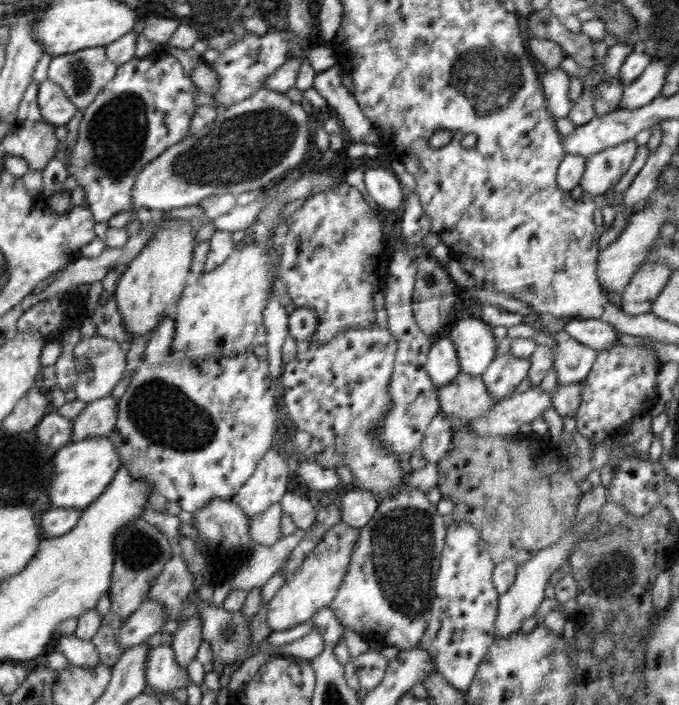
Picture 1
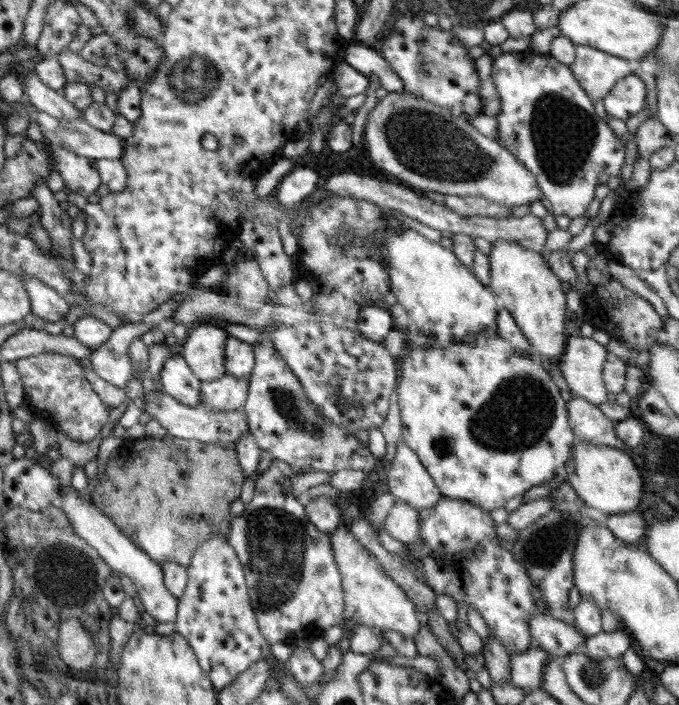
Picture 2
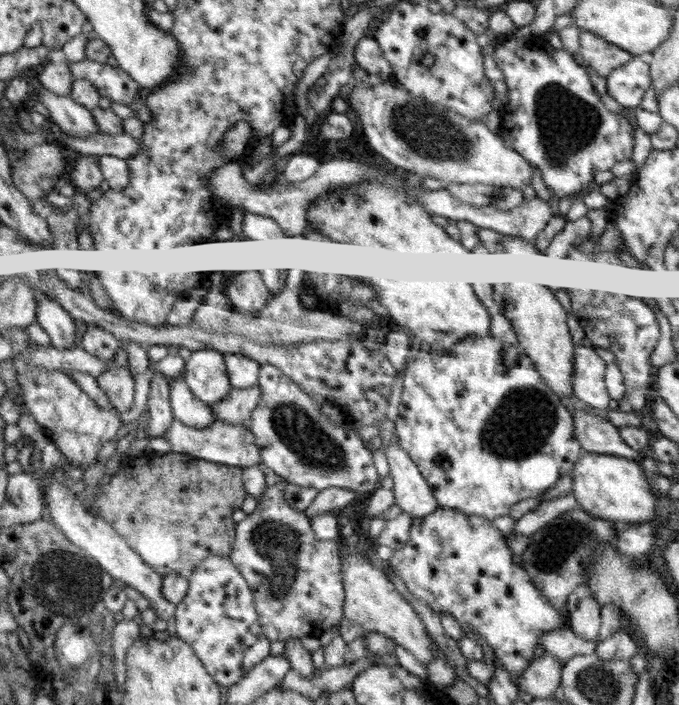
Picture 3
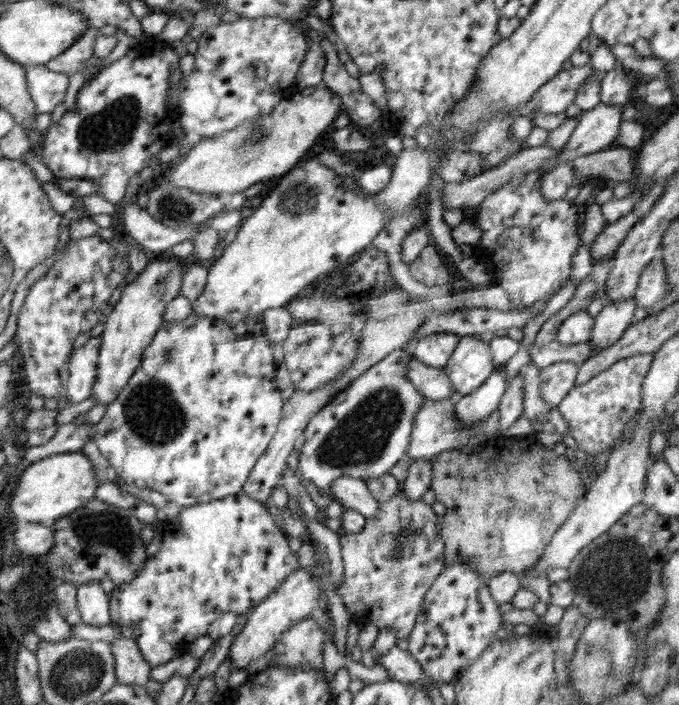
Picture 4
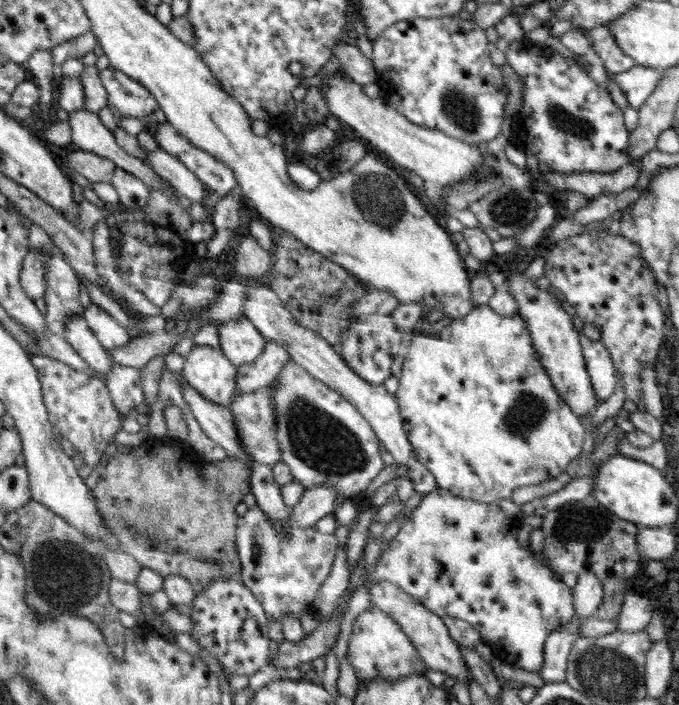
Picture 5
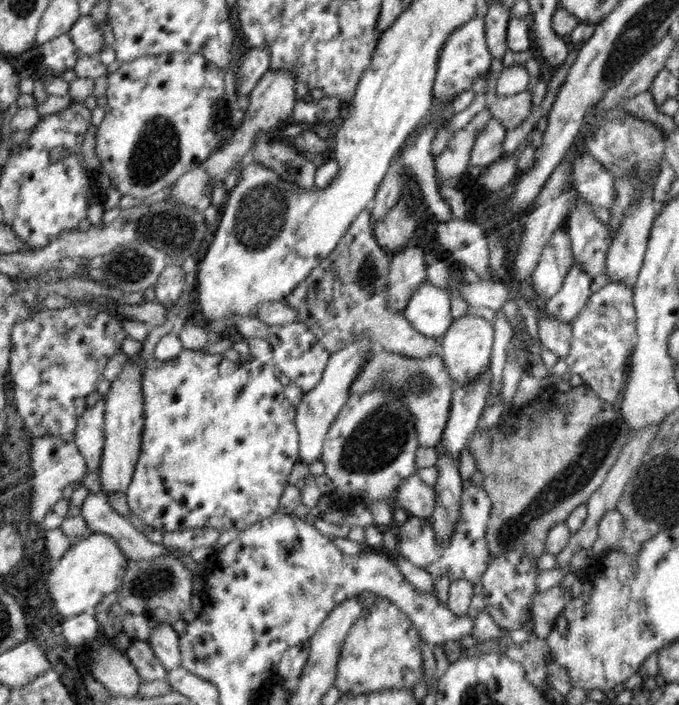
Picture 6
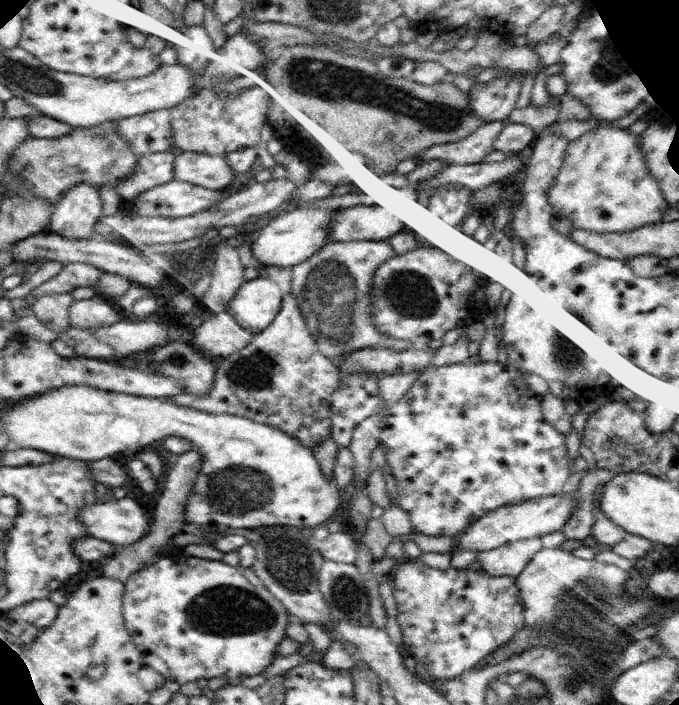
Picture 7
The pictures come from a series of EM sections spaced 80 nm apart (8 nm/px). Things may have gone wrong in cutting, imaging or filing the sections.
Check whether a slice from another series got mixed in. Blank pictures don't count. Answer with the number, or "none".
none

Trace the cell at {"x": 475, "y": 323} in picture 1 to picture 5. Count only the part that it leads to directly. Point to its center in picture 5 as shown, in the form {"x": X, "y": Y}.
{"x": 206, "y": 370}

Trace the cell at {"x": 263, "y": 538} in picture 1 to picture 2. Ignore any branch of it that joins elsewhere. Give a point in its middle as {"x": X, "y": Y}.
{"x": 402, "y": 524}

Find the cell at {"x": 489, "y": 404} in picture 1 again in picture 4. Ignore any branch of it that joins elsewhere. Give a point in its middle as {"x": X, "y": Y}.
{"x": 433, "y": 383}

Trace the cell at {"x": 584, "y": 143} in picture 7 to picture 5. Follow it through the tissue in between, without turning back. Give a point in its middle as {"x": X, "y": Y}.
{"x": 377, "y": 649}

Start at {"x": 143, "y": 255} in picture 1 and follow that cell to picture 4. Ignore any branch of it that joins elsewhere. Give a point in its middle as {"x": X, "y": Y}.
{"x": 140, "y": 311}

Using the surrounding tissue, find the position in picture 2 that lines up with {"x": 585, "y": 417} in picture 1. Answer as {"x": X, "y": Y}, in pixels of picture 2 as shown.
{"x": 93, "y": 417}

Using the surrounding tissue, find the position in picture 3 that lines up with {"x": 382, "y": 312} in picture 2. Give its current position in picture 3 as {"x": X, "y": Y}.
{"x": 382, "y": 327}

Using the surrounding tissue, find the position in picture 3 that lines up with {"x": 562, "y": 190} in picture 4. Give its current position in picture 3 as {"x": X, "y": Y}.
{"x": 116, "y": 184}

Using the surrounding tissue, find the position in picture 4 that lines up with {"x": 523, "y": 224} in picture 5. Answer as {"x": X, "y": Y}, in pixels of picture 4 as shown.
{"x": 155, "y": 224}

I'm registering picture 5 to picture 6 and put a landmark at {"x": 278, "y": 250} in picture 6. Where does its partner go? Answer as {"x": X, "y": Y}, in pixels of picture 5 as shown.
{"x": 369, "y": 237}

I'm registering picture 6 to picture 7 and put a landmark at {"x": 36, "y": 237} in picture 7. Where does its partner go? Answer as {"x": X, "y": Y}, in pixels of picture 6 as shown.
{"x": 573, "y": 127}

